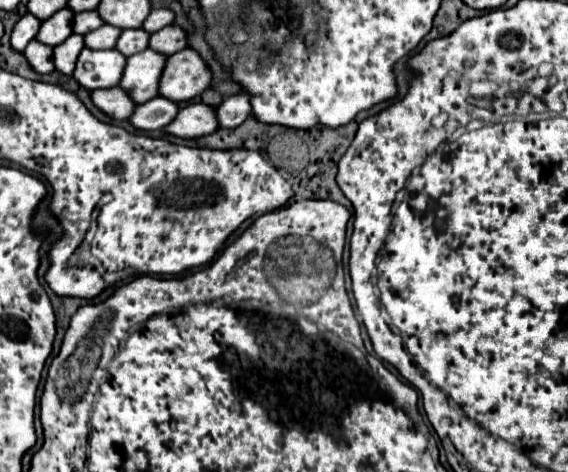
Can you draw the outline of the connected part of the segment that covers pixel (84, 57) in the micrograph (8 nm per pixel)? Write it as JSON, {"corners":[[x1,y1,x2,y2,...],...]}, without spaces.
{"corners":[[84,48,78,56,74,78,86,90,112,88,118,86,124,66,126,66,126,56,122,56,116,48,100,50,100,52]]}

